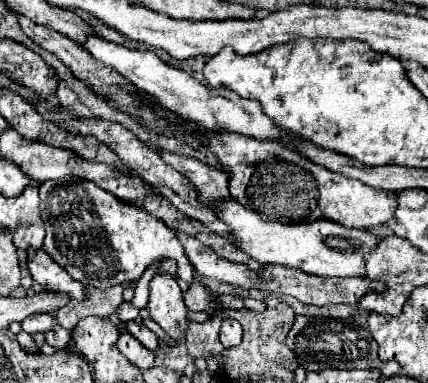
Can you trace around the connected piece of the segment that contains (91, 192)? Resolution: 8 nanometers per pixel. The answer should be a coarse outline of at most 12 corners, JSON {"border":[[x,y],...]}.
{"border":[[83,178],[39,184],[43,250],[107,290],[173,258],[175,232]]}

